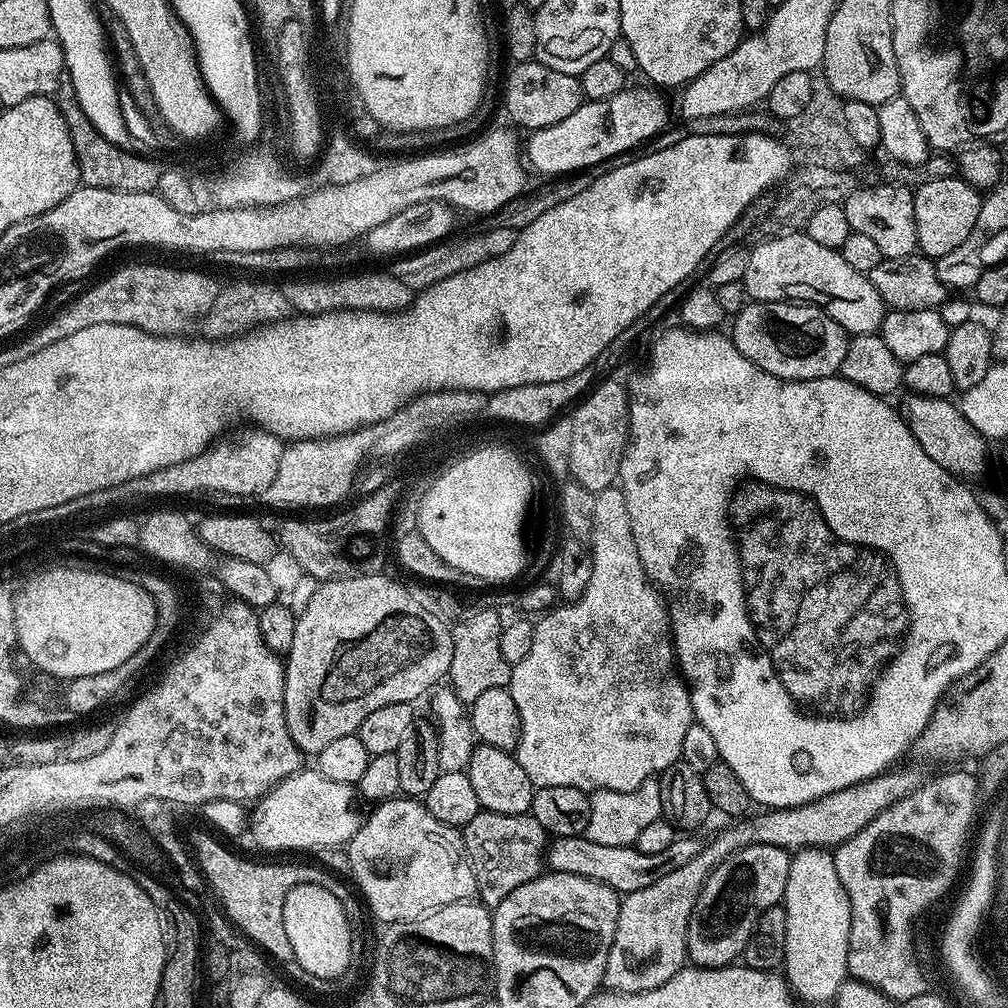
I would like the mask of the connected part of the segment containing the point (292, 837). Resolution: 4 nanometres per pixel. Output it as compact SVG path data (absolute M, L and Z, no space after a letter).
M308 766L290 774L255 801L256 809L253 812L251 809L250 812L250 832L252 828L257 846L268 852L324 852L327 848L343 849L354 838L362 823L362 812L356 809L356 800L358 801L358 792L353 785L333 782L331 778L317 772L315 767Z

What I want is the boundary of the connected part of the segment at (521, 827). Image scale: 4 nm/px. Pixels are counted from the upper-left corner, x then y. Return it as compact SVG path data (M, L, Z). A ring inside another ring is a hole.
M482 810L464 825L462 835L464 850L476 875L476 896L489 910L495 909L506 894L545 871L550 837L531 814L498 814Z

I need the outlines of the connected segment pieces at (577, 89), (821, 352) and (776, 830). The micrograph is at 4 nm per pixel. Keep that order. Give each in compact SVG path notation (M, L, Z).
M535 58L524 63L513 63L511 67L504 80L504 108L517 129L535 130L554 126L562 122L562 118L574 114L574 110L578 110L578 106L585 101L584 91L577 77L562 74Z
M753 300L731 321L730 339L754 366L783 380L817 380L835 376L846 358L849 333L830 314L807 302Z
M900 767L860 780L854 786L846 786L846 790L834 790L834 794L826 794L809 804L760 810L757 816L745 814L733 819L725 823L728 825L709 844L705 843L690 862L682 862L678 870L670 870L670 874L658 878L658 882L650 882L650 886L642 890L627 893L620 902L614 942L606 958L603 987L610 992L645 992L674 978L688 960L688 923L698 894L709 874L726 857L746 846L759 844L789 850L839 848L861 832L875 816L882 814L882 810L920 788L919 770Z

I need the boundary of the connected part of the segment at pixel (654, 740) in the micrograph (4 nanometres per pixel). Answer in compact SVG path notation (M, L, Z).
M613 486L595 493L595 495L594 522L592 535L590 537L594 570L590 574L590 586L586 586L584 593L576 600L561 603L559 606L543 613L543 615L535 621L534 642L531 644L528 653L526 653L526 658L522 658L522 662L512 665L512 683L510 685L510 691L514 698L514 706L518 706L518 718L520 719L520 740L516 743L514 755L517 762L522 766L522 770L526 770L526 778L530 778L533 789L545 788L546 786L574 786L575 788L581 788L582 791L589 794L593 792L601 792L602 790L610 790L611 792L629 792L630 790L638 790L638 786L642 786L642 782L659 777L671 764L675 764L677 760L681 759L683 754L683 738L686 735L686 730L688 730L694 722L694 717L692 715L692 693L687 683L685 683L681 677L680 669L676 662L676 653L672 646L672 623L668 621L668 605L660 589L649 580L648 572L642 566L642 558L640 557L638 546L634 540L634 530L632 529L632 523L630 522L630 510L628 509L628 502L624 497L624 489L619 486Z

